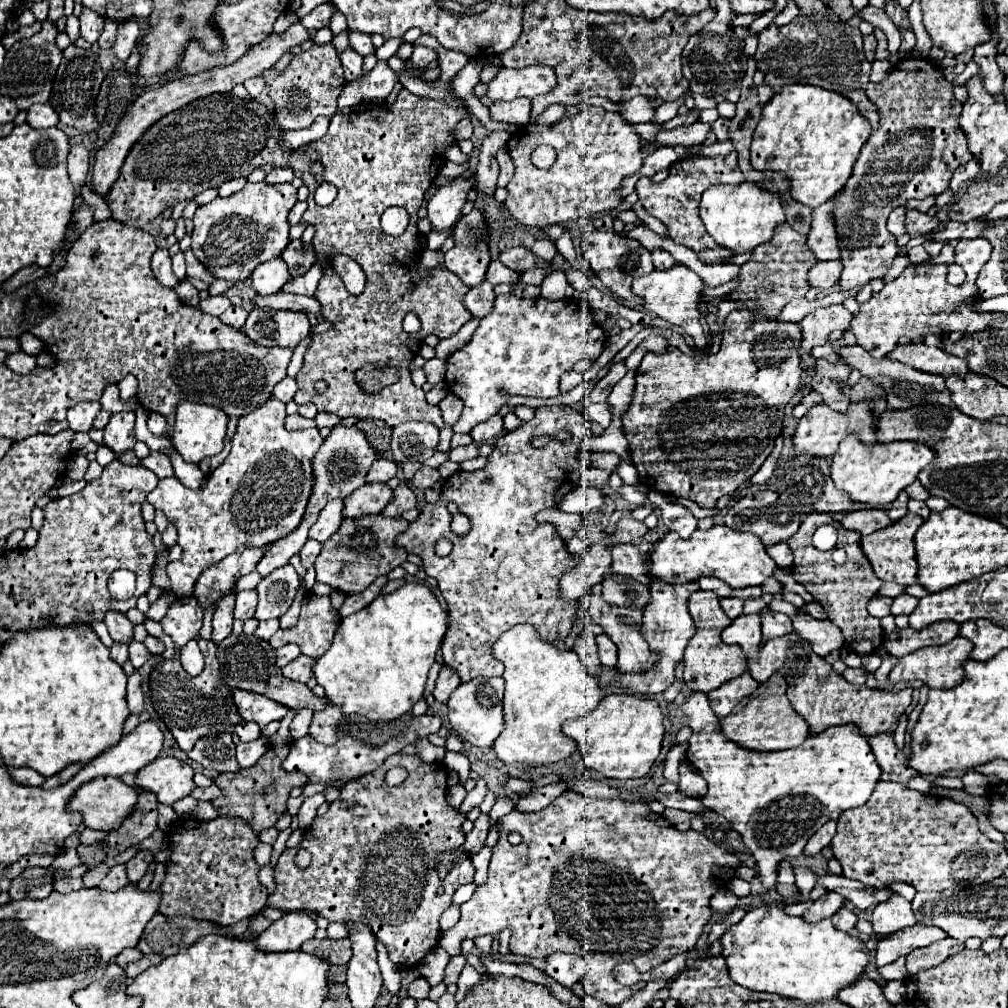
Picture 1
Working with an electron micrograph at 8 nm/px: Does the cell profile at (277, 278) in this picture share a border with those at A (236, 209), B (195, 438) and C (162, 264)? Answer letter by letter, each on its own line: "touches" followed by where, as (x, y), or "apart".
A: touches (263, 262)
B: apart
C: apart

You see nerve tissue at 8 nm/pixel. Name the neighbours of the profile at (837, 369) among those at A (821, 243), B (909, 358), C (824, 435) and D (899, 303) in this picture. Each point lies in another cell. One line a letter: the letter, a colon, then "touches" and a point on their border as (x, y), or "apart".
A: apart
B: apart
C: touches (833, 409)
D: apart

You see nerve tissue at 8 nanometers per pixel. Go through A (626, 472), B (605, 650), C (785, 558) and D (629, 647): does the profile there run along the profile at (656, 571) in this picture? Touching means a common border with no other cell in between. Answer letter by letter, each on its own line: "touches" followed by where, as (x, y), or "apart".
A: apart
B: apart
C: touches (770, 557)
D: apart

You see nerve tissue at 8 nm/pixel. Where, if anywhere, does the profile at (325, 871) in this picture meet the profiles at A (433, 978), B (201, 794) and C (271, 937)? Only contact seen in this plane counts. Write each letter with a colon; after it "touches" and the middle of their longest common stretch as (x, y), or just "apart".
A: touches (426, 954)
B: apart
C: touches (301, 910)

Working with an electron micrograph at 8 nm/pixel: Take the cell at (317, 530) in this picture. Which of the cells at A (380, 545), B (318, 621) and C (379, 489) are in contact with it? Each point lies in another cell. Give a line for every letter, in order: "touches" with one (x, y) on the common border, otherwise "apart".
A: touches (334, 532)
B: apart
C: touches (342, 508)

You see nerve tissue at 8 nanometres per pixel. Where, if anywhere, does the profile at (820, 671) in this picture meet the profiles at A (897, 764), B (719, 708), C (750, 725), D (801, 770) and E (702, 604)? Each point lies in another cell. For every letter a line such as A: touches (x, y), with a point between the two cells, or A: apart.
A: touches (880, 734)
B: touches (753, 677)
C: touches (788, 699)
D: touches (840, 725)
E: touches (733, 644)

